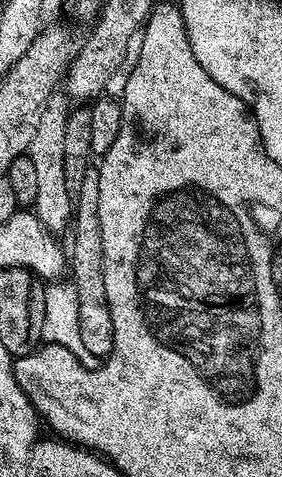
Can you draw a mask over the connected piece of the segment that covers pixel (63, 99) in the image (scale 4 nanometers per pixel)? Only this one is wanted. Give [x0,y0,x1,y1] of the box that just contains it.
[28,93,74,236]

